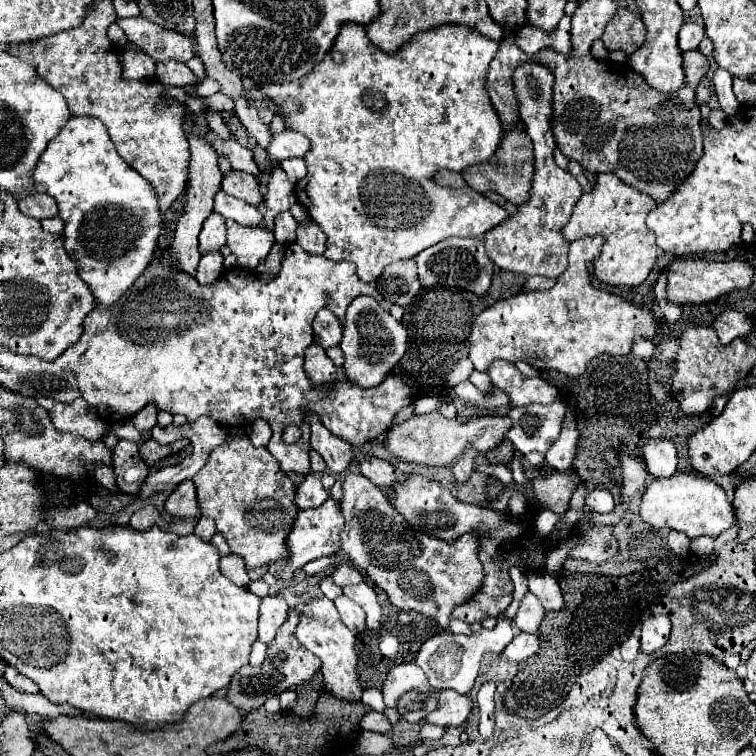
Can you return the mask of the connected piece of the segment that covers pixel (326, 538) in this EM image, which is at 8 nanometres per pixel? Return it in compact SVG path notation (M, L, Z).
M327 497L327 501L317 507L317 509L305 509L297 513L297 521L289 533L289 547L291 547L291 559L281 567L281 577L285 579L285 583L291 581L295 569L303 567L305 563L325 557L325 555L333 555L341 549L341 531L345 527L345 517L341 513L341 503L335 501L333 497Z

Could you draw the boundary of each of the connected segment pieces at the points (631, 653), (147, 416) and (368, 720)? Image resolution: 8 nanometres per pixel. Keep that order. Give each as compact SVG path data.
M631 635L631 637L621 645L621 657L623 657L623 661L633 661L633 659L637 657L637 653L639 653L639 639Z
M147 403L137 415L133 415L131 421L133 421L135 427L143 433L143 431L149 431L151 427L157 425L157 413L159 413L157 405L155 405L155 403Z
M369 711L363 719L361 719L361 727L365 731L377 731L377 733L389 733L393 735L393 725L389 723L389 719L379 713L379 711Z

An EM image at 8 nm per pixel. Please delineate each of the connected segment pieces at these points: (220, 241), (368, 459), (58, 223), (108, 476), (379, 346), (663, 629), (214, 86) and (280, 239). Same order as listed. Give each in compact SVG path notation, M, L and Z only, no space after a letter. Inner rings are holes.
M211 213L199 235L199 253L205 255L211 251L219 251L223 245L225 245L225 219L219 217L217 213Z
M365 455L365 459L359 461L359 471L367 479L371 479L379 489L389 489L397 481L393 465L387 463L385 459L379 459L373 455Z
M53 217L53 219L43 219L41 221L41 225L43 225L43 229L45 231L49 231L49 233L63 233L63 229L65 229L65 223L63 223L63 219L61 217Z
M97 463L97 469L95 469L95 479L99 485L103 485L105 489L109 491L117 491L117 483L115 483L115 475L113 475L113 469L107 467L107 465L101 465Z
M359 295L347 309L347 321L343 327L343 341L339 345L345 353L343 371L347 379L363 389L379 385L399 363L407 349L407 331L405 327L391 317L391 313L379 305L373 297Z
M653 615L641 623L641 651L653 653L665 645L671 633L671 623L665 615Z
M205 77L195 89L191 89L191 91L187 91L187 89L183 89L187 95L193 95L193 97L209 97L209 95L213 95L213 93L217 93L219 91L219 83L215 83L211 77Z
M289 211L279 213L279 217L275 217L275 241L281 245L291 245L295 243L295 231L297 231L297 221L293 219L293 215Z

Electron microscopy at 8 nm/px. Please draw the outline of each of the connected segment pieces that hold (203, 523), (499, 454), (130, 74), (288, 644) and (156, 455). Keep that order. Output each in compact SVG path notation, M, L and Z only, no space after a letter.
M199 519L199 525L195 527L195 535L203 541L209 541L215 535L215 523L211 519Z
M505 439L495 451L491 451L491 455L487 455L487 459L491 465L509 465L509 461L513 459L513 453L515 453L515 449L513 449L511 441Z
M133 47L119 51L119 63L121 63L121 77L125 81L155 79L155 61L151 61L151 57L139 53Z
M291 609L289 615L287 615L287 621L279 627L275 639L269 643L267 657L265 657L263 665L259 665L259 667L245 665L233 675L233 679L227 687L227 697L225 699L231 705L235 705L241 713L249 713L253 709L259 709L259 707L263 707L263 703L269 697L273 697L273 695L289 689L289 687L295 687L303 681L309 681L315 675L315 671L321 667L319 657L315 657L311 651L303 649L303 645L299 645L299 641L295 637L297 617L299 617L299 613L295 609Z
M147 439L141 445L141 457L143 457L143 461L147 461L149 467L153 463L157 463L159 459L165 459L171 453L173 453L173 445L159 445L155 439Z

